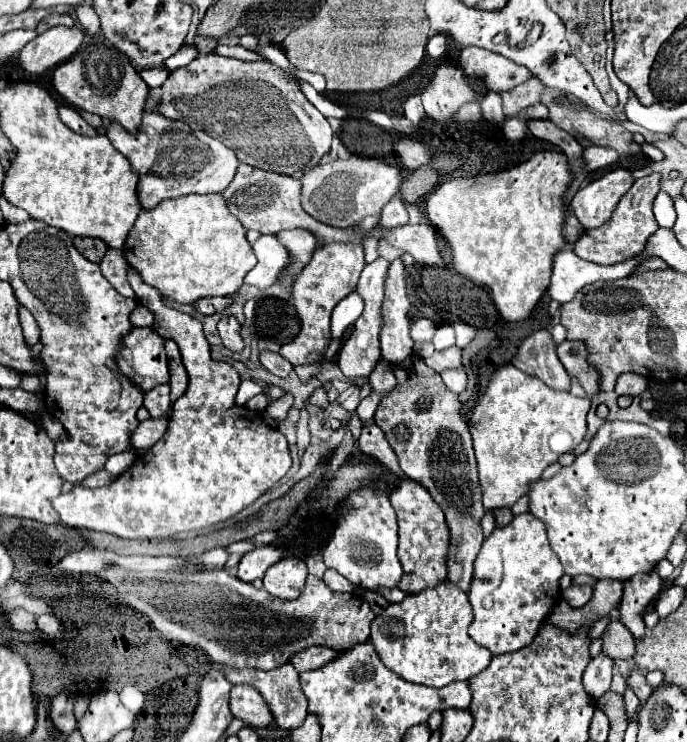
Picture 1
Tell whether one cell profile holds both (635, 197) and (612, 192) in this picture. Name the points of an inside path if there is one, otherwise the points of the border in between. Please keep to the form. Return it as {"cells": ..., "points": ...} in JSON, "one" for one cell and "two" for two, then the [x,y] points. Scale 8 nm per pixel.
{"cells":"two","points":[[584,230],[600,227],[611,218],[621,197],[633,186],[635,178]]}

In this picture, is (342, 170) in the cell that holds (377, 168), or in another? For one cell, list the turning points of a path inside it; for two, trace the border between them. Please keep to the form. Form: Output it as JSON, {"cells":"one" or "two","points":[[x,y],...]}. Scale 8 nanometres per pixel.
{"cells":"one","points":[[359,169]]}

